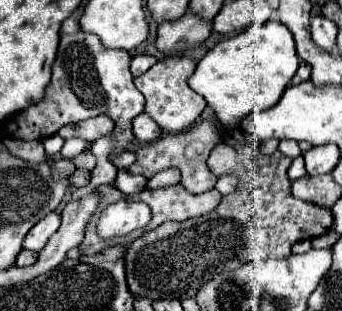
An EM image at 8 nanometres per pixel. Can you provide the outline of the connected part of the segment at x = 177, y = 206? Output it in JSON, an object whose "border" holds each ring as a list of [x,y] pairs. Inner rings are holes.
{"border":[[[180,184],[164,188],[164,190],[142,190],[140,194],[128,196],[130,200],[138,200],[150,206],[152,210],[152,222],[144,228],[146,232],[160,226],[166,220],[188,220],[188,218],[196,218],[202,214],[212,212],[218,204],[222,194],[212,188],[204,194],[190,194],[186,192]]]}

